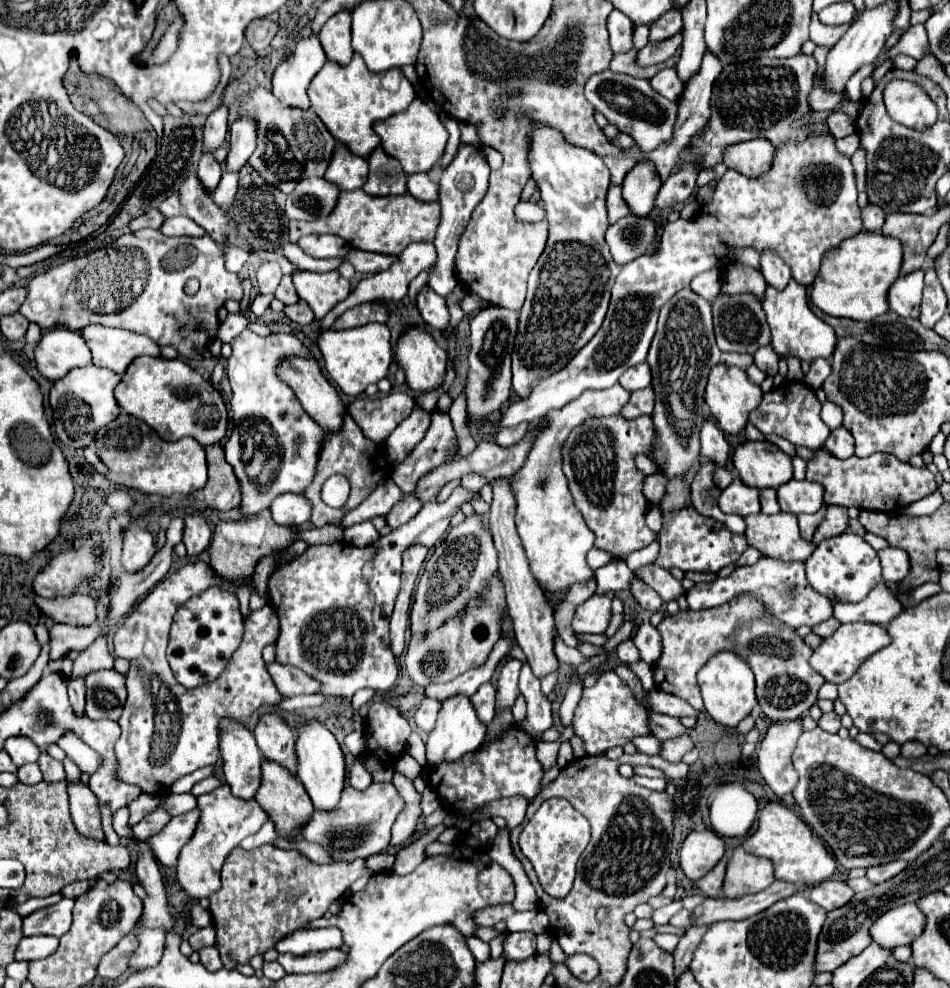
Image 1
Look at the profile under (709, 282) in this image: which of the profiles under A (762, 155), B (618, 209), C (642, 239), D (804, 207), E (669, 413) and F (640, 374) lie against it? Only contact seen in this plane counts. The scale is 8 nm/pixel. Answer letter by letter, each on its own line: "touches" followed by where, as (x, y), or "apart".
A: apart
B: apart
C: apart
D: touches (702, 273)
E: touches (699, 294)
F: apart

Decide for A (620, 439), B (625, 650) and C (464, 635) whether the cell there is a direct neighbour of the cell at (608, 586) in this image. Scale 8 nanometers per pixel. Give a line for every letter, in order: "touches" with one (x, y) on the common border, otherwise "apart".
A: touches (618, 559)
B: apart
C: apart

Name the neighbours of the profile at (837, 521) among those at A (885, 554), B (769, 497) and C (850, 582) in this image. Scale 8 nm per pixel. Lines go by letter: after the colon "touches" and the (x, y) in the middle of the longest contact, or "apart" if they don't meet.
A: apart
B: apart
C: touches (830, 537)

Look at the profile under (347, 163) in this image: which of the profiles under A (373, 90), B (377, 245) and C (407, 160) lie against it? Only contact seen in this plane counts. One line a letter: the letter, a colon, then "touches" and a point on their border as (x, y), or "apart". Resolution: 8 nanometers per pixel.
A: touches (351, 150)
B: touches (351, 190)
C: apart

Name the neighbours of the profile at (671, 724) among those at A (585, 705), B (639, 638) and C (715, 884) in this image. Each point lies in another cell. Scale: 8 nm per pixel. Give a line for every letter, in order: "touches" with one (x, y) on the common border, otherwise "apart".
A: touches (647, 722)
B: apart
C: apart

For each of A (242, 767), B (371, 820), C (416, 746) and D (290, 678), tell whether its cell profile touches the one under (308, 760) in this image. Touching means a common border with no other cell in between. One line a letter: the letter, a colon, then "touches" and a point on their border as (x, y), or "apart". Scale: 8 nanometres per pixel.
A: apart
B: touches (336, 805)
C: apart
D: apart

